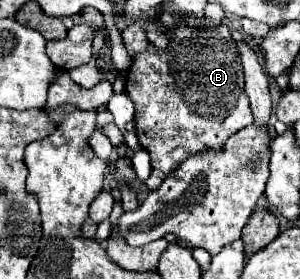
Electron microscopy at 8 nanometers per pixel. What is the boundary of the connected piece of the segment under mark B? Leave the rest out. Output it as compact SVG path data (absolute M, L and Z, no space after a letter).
M225 25L217 27L177 27L171 35L171 43L165 51L149 45L147 51L133 59L133 65L127 73L127 93L135 103L135 133L139 143L151 155L151 175L147 187L157 189L165 177L169 177L177 165L189 159L193 153L203 153L211 149L221 149L225 141L235 135L235 131L245 129L253 123L253 113L249 99L245 95L245 77L241 71L241 55L237 43L231 37L231 31Z

